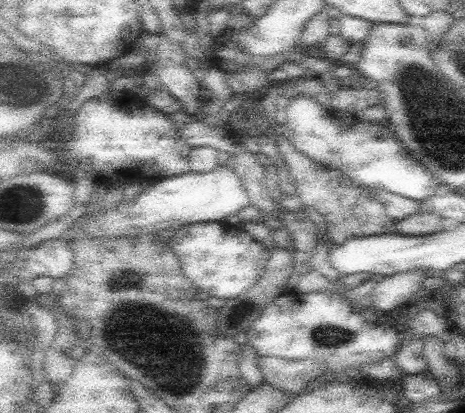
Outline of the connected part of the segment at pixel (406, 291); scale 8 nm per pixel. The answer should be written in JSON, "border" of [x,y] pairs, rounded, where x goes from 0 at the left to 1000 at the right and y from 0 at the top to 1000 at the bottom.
{"border":[[[908,646],[837,671],[826,671],[817,683],[806,683],[798,712],[798,746],[809,755],[834,755],[869,736],[888,712],[910,717],[908,688],[925,668],[920,651]]]}

